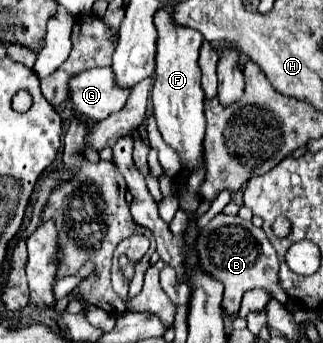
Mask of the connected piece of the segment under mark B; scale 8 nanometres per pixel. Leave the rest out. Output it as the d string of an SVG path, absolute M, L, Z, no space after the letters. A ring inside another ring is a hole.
M225 213L215 215L197 235L197 263L205 267L207 275L213 275L213 279L223 283L223 311L227 315L237 315L241 297L249 289L263 287L273 293L273 297L279 303L287 303L285 291L277 283L277 271L279 261L275 259L273 245L265 237L263 229L255 227L251 221L245 223L241 217L231 217Z

